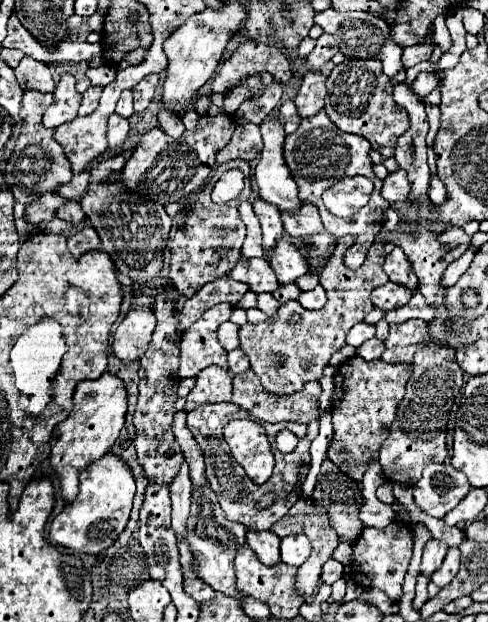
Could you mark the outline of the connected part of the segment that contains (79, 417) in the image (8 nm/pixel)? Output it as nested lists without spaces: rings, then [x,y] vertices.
[[[105,372],[97,380],[83,380],[77,384],[73,394],[73,410],[67,416],[67,420],[55,426],[53,438],[49,442],[51,468],[53,474],[59,478],[61,494],[67,504],[71,504],[77,496],[79,474],[83,472],[83,468],[105,456],[119,438],[119,432],[125,424],[125,412],[127,412],[127,392],[117,376]]]

